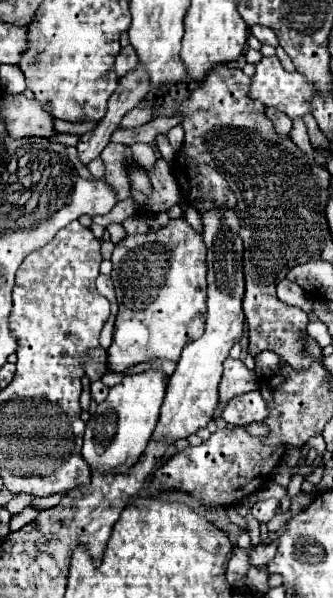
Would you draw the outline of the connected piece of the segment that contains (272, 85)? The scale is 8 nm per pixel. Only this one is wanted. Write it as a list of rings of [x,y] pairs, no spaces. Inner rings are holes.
[[[276,56],[262,58],[262,62],[256,64],[250,98],[260,100],[264,106],[274,106],[296,120],[310,112],[312,96],[314,88],[306,76],[296,70],[286,72]]]

